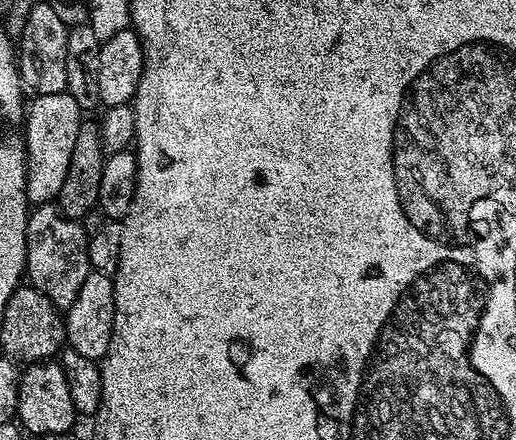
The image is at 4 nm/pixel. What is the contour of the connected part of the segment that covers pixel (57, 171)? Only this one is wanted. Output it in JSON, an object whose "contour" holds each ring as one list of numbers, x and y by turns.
{"contour":[[62,91,50,95,37,95,25,111,23,136,26,140,25,194,34,206,53,203,63,188,71,166,71,154,76,138,82,134,82,110,73,103,69,93]]}

